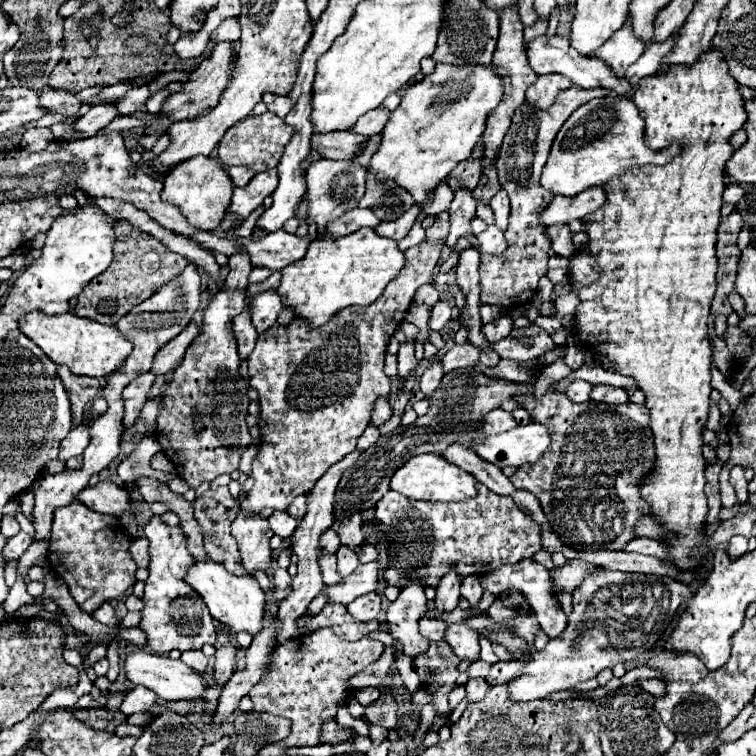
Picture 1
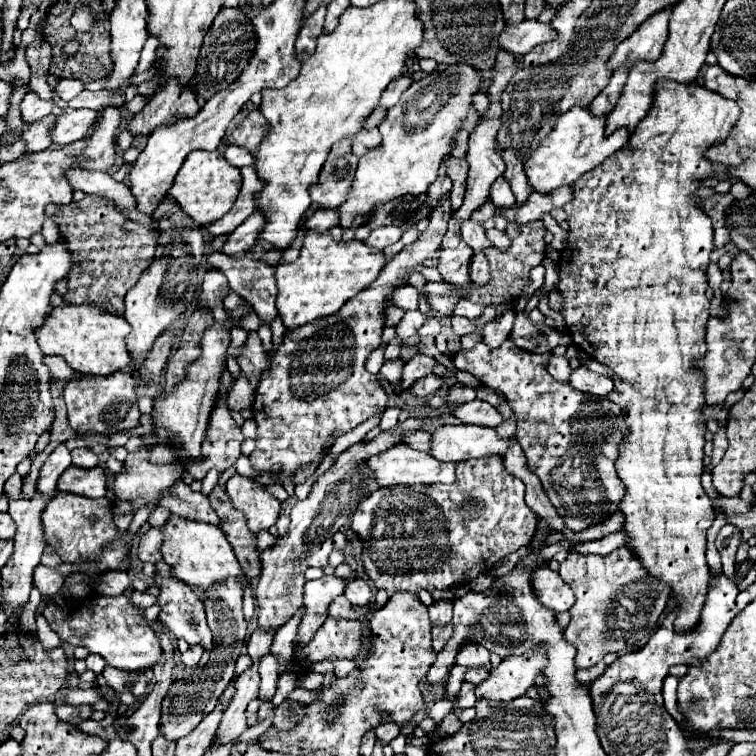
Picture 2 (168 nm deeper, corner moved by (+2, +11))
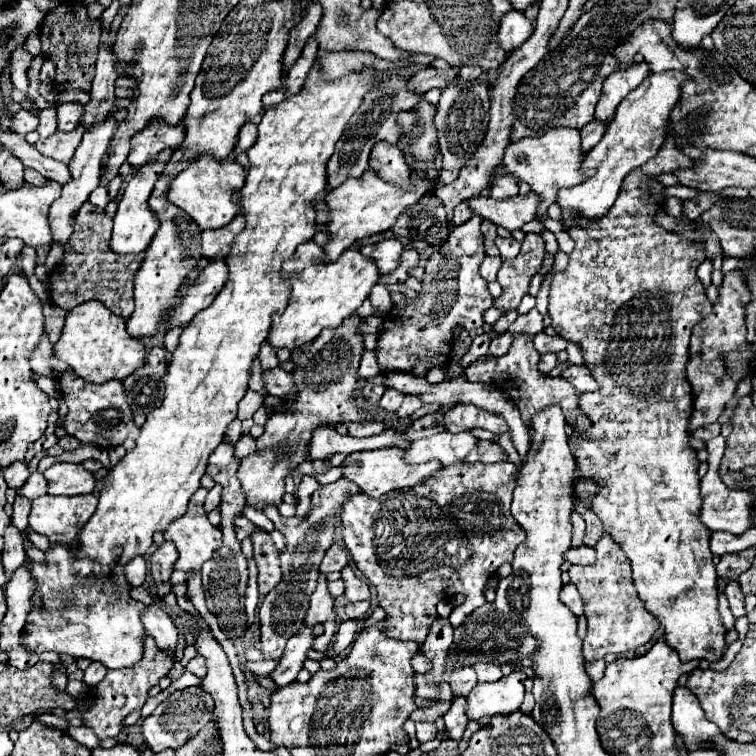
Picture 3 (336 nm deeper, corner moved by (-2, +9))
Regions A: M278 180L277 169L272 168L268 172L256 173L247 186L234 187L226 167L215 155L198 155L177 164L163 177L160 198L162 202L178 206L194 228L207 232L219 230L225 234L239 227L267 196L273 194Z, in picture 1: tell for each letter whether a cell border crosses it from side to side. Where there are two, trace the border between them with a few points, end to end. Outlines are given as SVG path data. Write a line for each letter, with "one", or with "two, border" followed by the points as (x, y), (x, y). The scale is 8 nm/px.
A: two, border (234, 187), (227, 211), (219, 222), (219, 229)

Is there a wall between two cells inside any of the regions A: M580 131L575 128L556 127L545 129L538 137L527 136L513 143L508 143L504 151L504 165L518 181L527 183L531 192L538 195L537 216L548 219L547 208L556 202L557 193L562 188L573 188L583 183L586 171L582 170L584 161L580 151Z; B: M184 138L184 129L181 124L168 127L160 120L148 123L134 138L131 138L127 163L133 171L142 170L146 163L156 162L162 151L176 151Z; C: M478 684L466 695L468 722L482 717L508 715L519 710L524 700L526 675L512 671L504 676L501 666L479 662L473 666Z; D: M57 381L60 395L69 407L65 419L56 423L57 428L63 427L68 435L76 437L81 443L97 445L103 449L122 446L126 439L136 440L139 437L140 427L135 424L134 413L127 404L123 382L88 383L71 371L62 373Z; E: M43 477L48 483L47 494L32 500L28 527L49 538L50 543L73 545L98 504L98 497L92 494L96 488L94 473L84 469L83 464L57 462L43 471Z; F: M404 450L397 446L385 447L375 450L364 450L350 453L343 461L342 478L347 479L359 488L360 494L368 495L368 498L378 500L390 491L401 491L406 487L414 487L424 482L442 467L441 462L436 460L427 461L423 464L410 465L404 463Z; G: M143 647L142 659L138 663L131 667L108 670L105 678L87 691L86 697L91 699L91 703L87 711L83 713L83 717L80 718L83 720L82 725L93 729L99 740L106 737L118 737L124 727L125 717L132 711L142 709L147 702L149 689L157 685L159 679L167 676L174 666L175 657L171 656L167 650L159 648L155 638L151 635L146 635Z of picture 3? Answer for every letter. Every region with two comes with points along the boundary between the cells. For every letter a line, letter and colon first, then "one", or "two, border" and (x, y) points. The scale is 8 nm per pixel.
A: one
B: one
C: two, border (503, 676), (497, 681), (478, 683)
D: one
E: two, border (47, 494), (68, 496), (89, 492), (91, 494)
F: one
G: one

